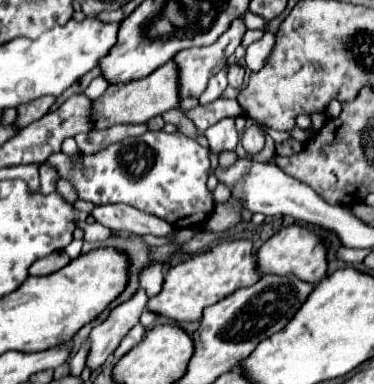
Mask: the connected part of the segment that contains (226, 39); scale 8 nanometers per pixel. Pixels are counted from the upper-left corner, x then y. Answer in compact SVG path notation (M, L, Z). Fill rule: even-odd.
M237 19L215 43L183 49L175 55L173 61L177 61L181 77L181 97L201 95L205 91L207 81L225 67L227 57L241 45L245 31L245 21Z

